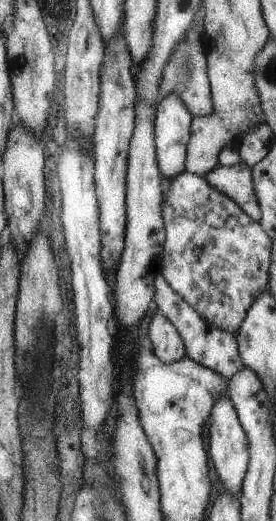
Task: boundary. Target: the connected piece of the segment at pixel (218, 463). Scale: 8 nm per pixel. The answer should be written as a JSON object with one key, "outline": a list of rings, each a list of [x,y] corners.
{"outline":[[[226,393],[221,394],[212,404],[212,409],[208,417],[208,453],[214,464],[215,473],[222,483],[222,489],[231,496],[239,498],[241,492],[242,478],[247,470],[249,453],[246,434],[239,424],[232,402]]]}

